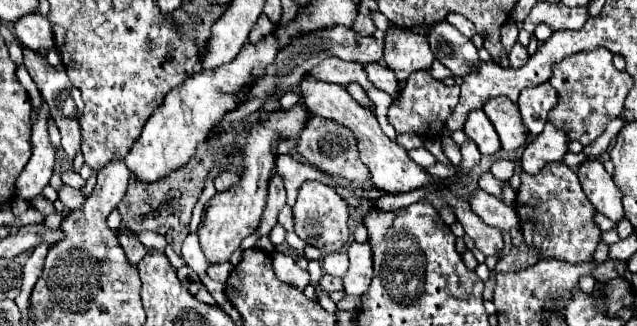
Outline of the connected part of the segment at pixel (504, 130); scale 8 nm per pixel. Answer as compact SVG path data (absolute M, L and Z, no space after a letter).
M506 96L492 98L490 102L484 102L482 110L494 124L504 150L516 150L524 144L524 138L526 138L524 124L522 124L518 106L514 102L510 102L510 98L506 98Z

